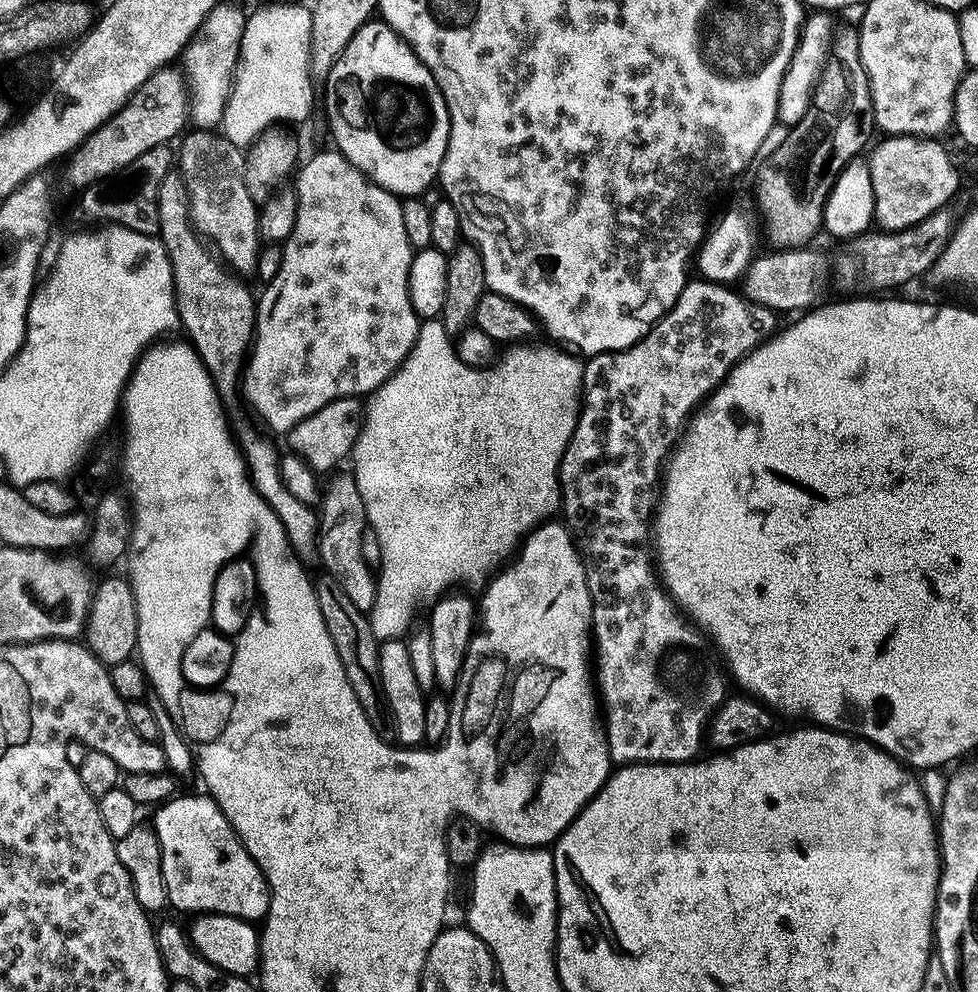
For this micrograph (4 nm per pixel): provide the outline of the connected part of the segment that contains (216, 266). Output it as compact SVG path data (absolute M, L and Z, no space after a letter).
M172 171L166 176L162 184L162 194L158 198L158 218L160 219L159 239L166 246L167 256L171 260L172 273L175 276L176 309L179 310L180 325L188 336L200 356L200 360L207 367L212 376L216 392L224 403L231 404L239 399L242 388L243 371L247 358L251 353L252 343L256 334L256 296L239 281L220 260L217 255L205 244L200 234L192 225L191 208L189 206L188 187L179 171Z

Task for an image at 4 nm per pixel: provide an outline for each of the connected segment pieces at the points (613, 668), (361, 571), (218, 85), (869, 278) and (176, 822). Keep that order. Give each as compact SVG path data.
M703 278L693 279L682 290L674 310L670 310L670 314L666 314L652 327L652 333L645 340L621 352L607 352L601 356L593 356L587 361L584 370L580 420L576 423L576 433L566 450L564 462L560 467L562 516L565 516L563 519L572 533L572 539L576 541L580 555L584 557L586 582L590 586L594 664L598 669L598 692L602 697L602 712L606 717L608 751L612 753L612 762L616 766L693 763L699 757L696 755L703 750L704 744L706 748L706 733L709 731L710 721L715 717L716 711L730 699L730 691L728 692L730 680L725 669L719 663L716 665L708 657L708 652L704 649L705 637L698 631L697 625L693 624L691 619L680 611L676 601L669 596L668 589L662 586L657 565L654 563L654 552L650 547L650 541L654 536L654 513L658 508L657 492L661 487L666 465L682 439L682 433L687 429L692 417L721 388L726 382L726 378L738 367L741 361L748 357L755 348L759 348L760 345L772 339L778 332L778 327L776 328L777 313L772 312L766 306L756 305L739 291L732 291L736 290L722 284L711 284Z
M336 474L327 481L326 491L322 496L321 535L318 556L327 570L325 572L343 593L346 594L358 610L371 613L377 602L377 577L373 576L373 567L365 558L365 534L369 529L366 502L362 502L362 490L358 490L355 475Z
M221 2L205 21L202 31L188 45L182 56L182 71L187 79L191 97L191 123L200 130L221 127L227 102L232 94L236 68L240 62L243 32L248 16L236 4Z
M952 210L936 212L930 218L918 222L918 226L907 228L901 232L886 232L883 230L871 230L863 236L847 241L844 252L844 265L840 268L840 276L856 288L859 284L869 284L873 293L884 294L887 288L900 288L919 276L924 276L933 271L946 250L946 246L952 241L952 233L956 231L958 216Z
M180 794L155 809L154 827L158 842L162 846L162 874L166 882L169 905L180 912L189 912L192 918L233 916L249 922L263 921L272 905L272 895L268 893L268 879L264 877L254 858L250 858L250 854L244 849L230 822L224 819L216 801L211 795L203 795Z

